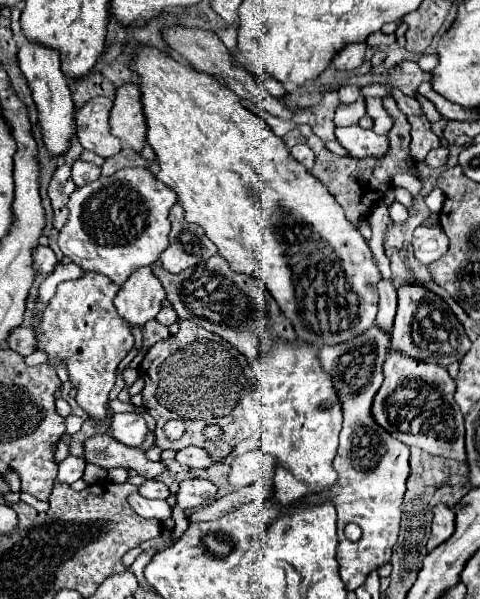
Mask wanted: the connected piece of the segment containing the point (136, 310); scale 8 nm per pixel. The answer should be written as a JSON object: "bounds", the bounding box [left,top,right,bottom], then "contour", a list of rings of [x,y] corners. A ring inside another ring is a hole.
{"bounds":[115,265,165,327],"contour":[[[151,265],[137,269],[115,297],[115,307],[131,327],[143,327],[161,311],[165,289],[153,275]]]}

